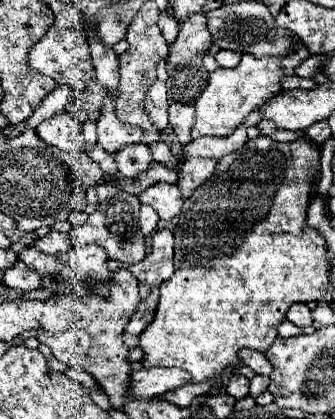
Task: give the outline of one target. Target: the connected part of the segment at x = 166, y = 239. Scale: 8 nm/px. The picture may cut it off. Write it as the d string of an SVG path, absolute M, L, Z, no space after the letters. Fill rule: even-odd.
M158 229L154 233L152 251L144 257L142 263L128 265L119 261L112 261L108 269L116 271L118 268L130 269L140 283L146 287L158 287L162 281L172 277L174 273L174 234L170 229Z

